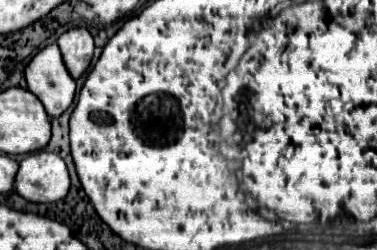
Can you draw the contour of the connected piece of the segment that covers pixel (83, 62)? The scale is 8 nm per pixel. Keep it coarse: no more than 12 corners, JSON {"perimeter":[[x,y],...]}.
{"perimeter":[[86,27],[58,37],[64,63],[74,79],[90,65],[94,39]]}

